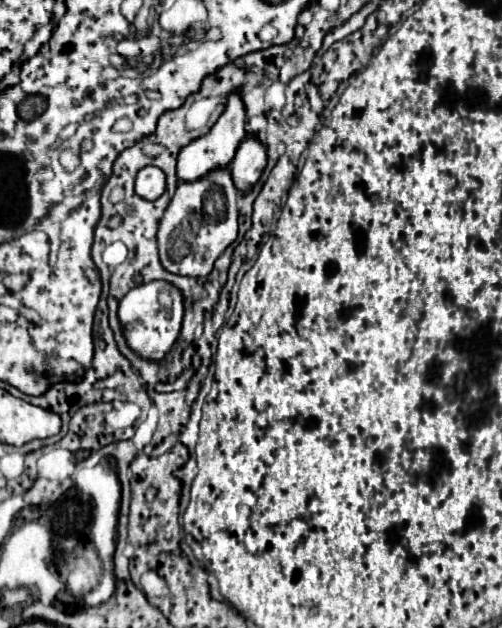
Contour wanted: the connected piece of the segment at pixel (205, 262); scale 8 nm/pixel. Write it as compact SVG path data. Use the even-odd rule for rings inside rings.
M215 168L193 182L179 182L159 224L159 256L165 270L183 276L207 276L219 254L237 238L239 188L229 168Z

